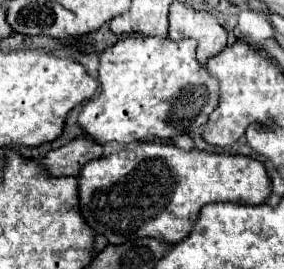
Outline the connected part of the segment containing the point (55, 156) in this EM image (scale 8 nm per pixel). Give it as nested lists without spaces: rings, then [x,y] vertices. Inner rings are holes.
[[[77,137],[71,143],[51,149],[43,161],[41,167],[51,175],[51,177],[63,177],[63,175],[77,175],[79,169],[103,155],[103,147],[91,141],[89,137]]]

